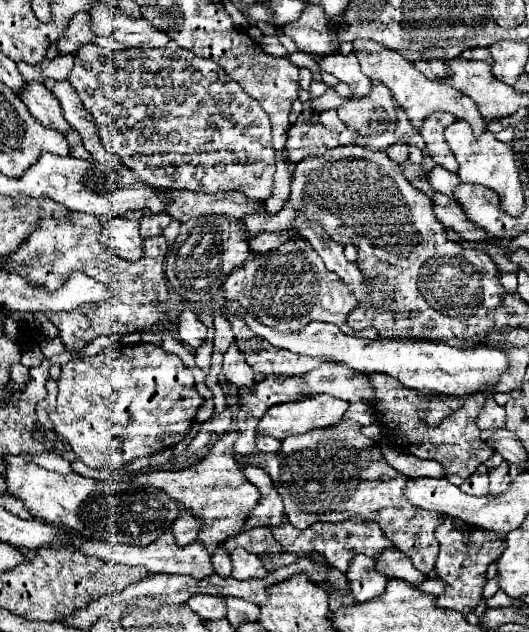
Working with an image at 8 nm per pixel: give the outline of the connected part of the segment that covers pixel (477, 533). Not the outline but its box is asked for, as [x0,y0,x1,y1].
[434,516,506,616]

